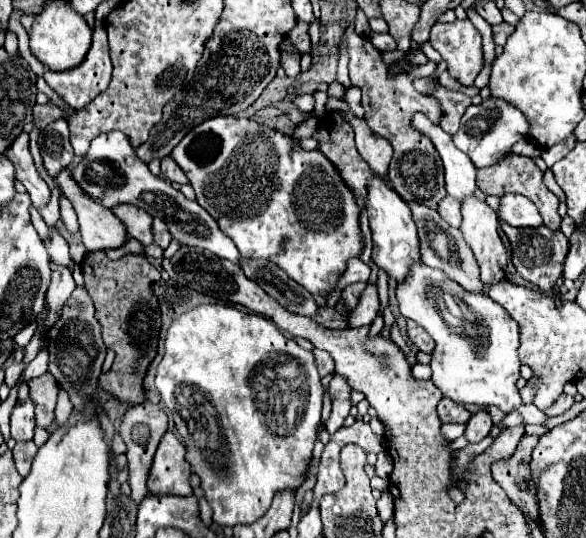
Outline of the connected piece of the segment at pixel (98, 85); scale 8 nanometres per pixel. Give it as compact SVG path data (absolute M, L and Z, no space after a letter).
M95 21L95 29L93 29L93 43L91 49L87 53L87 57L83 59L83 65L77 65L75 69L67 69L63 73L51 73L49 69L45 71L45 81L51 85L51 89L73 109L81 109L87 103L91 103L101 91L107 89L109 81L111 81L111 59L109 59L109 47L107 47L107 33L103 27L103 21Z

